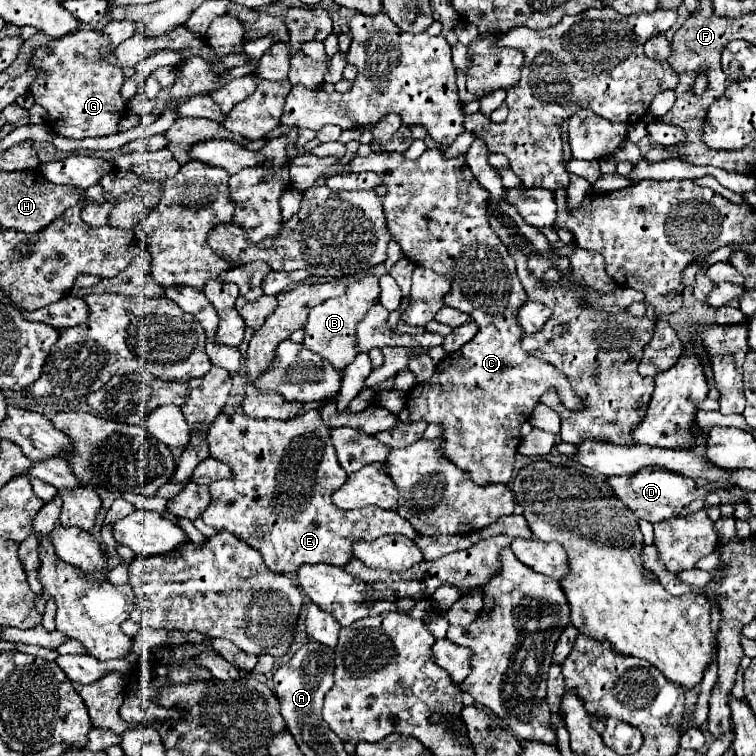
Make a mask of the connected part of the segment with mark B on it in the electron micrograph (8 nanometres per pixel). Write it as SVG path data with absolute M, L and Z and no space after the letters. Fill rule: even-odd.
M368 274L368 276L362 276L360 280L352 282L344 296L330 298L328 302L322 302L320 306L316 306L310 312L308 324L304 328L304 332L306 332L304 344L310 350L316 350L316 354L330 360L334 368L344 368L358 354L358 350L356 350L356 326L366 316L366 312L378 302L378 298L380 298L380 284L378 284L376 276Z

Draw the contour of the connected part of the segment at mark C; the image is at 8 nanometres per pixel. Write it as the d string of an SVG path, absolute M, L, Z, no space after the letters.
M426 150L418 160L406 160L402 154L370 154L366 158L352 158L352 170L370 170L378 174L386 186L376 188L378 196L384 202L384 212L388 220L388 230L392 240L400 244L402 252L416 264L434 270L436 274L444 274L452 290L446 298L446 306L464 310L472 316L472 320L480 326L476 338L468 342L464 348L448 354L442 362L438 362L434 376L428 382L420 382L406 394L406 406L410 420L426 420L428 424L440 424L446 428L444 444L448 444L446 458L452 458L456 466L466 468L470 478L476 484L508 484L514 470L514 456L520 444L520 428L530 418L534 406L540 402L540 396L546 390L556 390L560 402L568 410L584 410L584 400L578 398L564 376L550 362L538 360L522 350L520 340L524 330L520 328L516 314L520 306L528 300L524 286L516 276L514 258L508 254L502 240L488 226L488 192L484 192L474 174L470 172L466 158L458 156L446 160L442 150Z

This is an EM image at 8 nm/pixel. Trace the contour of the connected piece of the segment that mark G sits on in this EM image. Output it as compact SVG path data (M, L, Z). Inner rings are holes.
M76 30L72 34L66 34L60 40L52 40L46 46L36 50L36 56L30 62L32 66L42 66L40 70L44 70L44 74L40 74L40 78L36 78L36 82L32 82L30 92L34 94L36 102L42 104L48 110L48 118L50 118L50 128L60 134L60 136L107 136L118 130L118 122L124 116L126 110L126 100L120 96L120 88L124 84L124 72L122 68L116 64L114 54L106 54L102 56L102 48L108 46L108 36L102 34L102 30Z

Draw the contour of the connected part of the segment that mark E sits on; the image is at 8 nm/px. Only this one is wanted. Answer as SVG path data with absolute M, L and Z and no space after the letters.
M308 410L302 416L292 418L292 422L250 418L246 414L220 414L208 430L208 444L212 458L226 462L232 470L232 476L210 486L212 506L208 506L208 510L202 514L202 520L216 530L228 530L238 540L258 550L272 572L290 574L302 564L346 566L354 558L352 544L358 540L372 542L386 534L402 534L406 538L416 536L412 524L398 512L380 508L340 510L334 506L332 494L344 486L348 474L336 460L330 428L322 422L318 410Z

